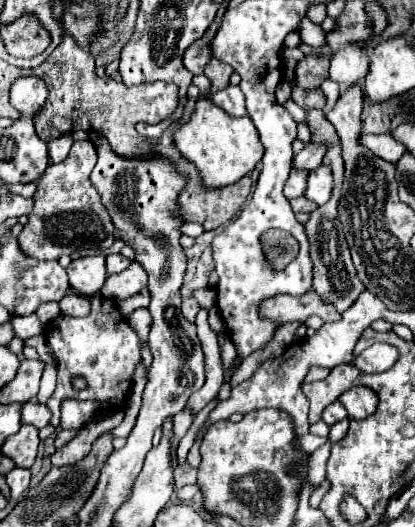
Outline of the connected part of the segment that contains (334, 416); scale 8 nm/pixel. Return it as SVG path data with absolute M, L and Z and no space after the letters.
M340 402L330 404L330 406L324 410L324 414L322 414L322 420L324 420L328 426L332 426L332 424L336 424L336 422L344 420L344 418L346 418L346 410L342 408L342 404L340 404Z

